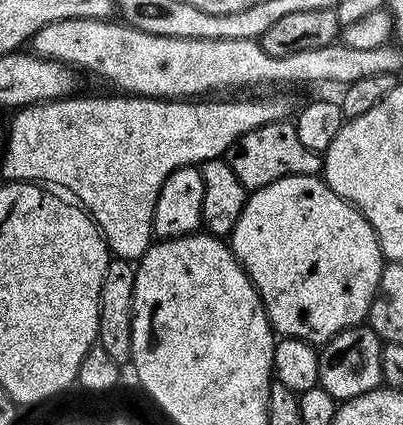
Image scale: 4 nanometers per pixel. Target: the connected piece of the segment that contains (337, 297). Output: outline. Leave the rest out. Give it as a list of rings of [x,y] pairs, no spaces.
[[[289,176],[253,189],[247,195],[244,214],[240,214],[240,222],[236,222],[228,243],[256,286],[270,324],[279,337],[291,336],[321,346],[336,334],[359,327],[369,317],[384,267],[382,247],[362,213],[337,196],[325,179]]]

